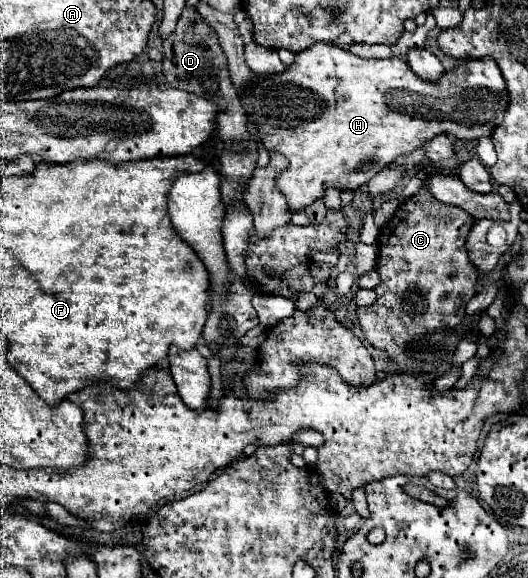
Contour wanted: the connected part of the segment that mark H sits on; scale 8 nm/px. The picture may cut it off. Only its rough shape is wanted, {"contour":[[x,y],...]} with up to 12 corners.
{"contour":[[314,43],[240,101],[296,213],[440,133],[492,135],[492,59],[420,79]]}

